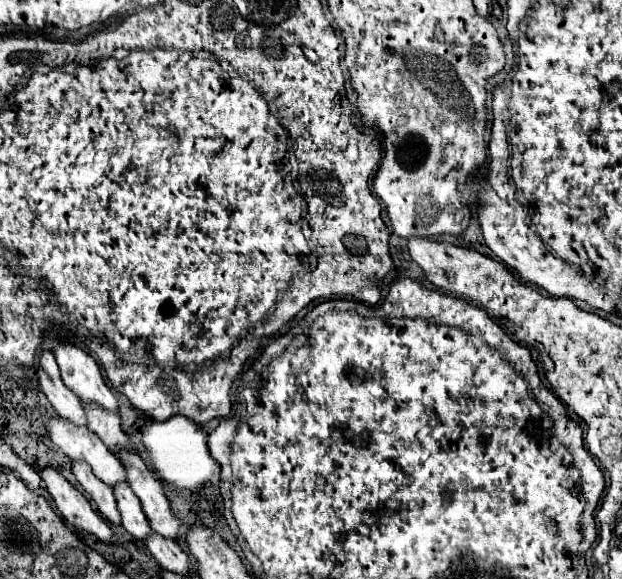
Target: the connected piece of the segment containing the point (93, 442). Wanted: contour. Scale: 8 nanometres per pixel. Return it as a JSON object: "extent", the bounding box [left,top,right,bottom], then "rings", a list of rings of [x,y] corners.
{"extent":[46,415,126,487],"rings":[[[54,415],[48,419],[46,429],[54,445],[58,445],[70,459],[86,461],[92,467],[94,475],[106,485],[114,487],[118,481],[126,481],[122,463],[88,427],[74,425],[72,421],[64,421],[62,417]]]}

